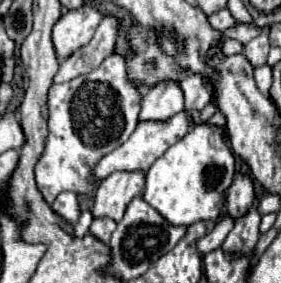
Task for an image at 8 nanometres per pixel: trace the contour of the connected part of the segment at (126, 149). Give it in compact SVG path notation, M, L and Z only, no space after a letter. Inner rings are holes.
M188 111L176 113L174 117L170 117L170 121L140 121L136 131L130 135L130 139L126 143L122 143L120 147L116 147L112 153L104 155L98 165L94 167L94 179L102 181L104 177L108 177L112 171L148 171L148 167L160 157L164 155L164 151L168 147L172 147L176 141L180 141L190 129L194 127L194 121L190 117Z

